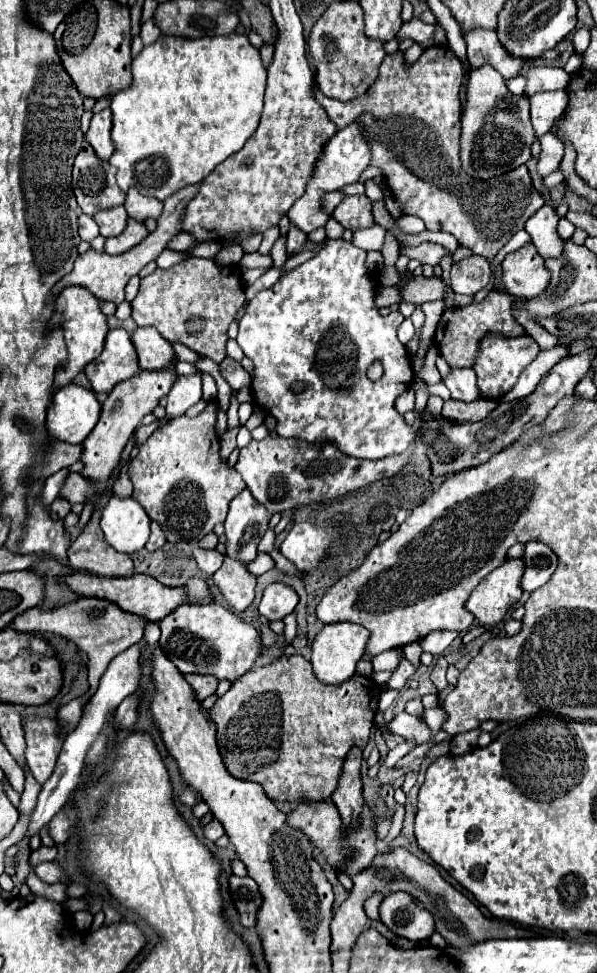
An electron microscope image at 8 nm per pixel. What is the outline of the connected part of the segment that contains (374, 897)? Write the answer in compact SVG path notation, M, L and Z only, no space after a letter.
M372 893L372 895L366 899L364 911L366 911L366 915L368 915L370 919L376 919L376 917L378 917L378 905L382 903L382 899L384 899L382 893Z

